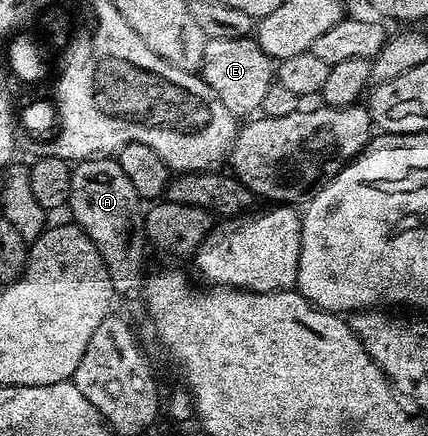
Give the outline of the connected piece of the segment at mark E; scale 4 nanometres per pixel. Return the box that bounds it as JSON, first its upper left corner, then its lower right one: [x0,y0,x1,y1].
[200,36,276,115]

